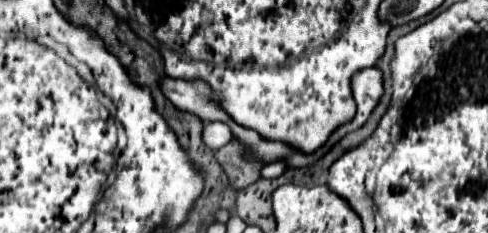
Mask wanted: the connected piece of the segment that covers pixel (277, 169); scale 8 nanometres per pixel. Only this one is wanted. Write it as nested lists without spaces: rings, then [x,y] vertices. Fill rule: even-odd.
[[[277,161],[265,165],[261,170],[261,177],[272,179],[281,176],[287,170],[284,161]]]

